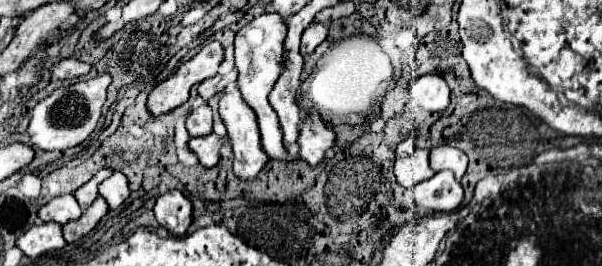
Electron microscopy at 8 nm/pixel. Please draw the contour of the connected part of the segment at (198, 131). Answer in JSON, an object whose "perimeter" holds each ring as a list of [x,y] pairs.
{"perimeter":[[[202,105],[190,111],[186,119],[186,127],[188,127],[190,137],[204,137],[212,133],[212,109],[208,105]]]}

